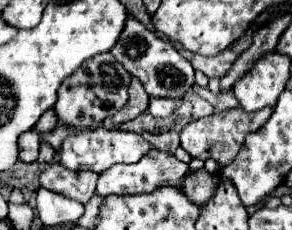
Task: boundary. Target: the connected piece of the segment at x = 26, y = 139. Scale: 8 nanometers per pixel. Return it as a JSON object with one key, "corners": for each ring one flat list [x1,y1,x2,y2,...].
{"corners":[[35,130,25,132,19,138,19,160,35,162,39,156,39,144,41,144,41,140,39,140,39,134]]}

